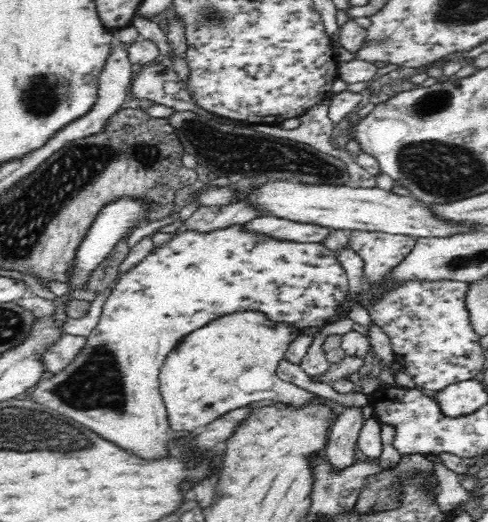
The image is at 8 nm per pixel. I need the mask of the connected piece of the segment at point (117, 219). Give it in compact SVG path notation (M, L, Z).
M119 199L115 203L109 203L109 207L105 207L95 223L93 223L92 229L89 234L79 245L77 249L77 265L75 265L75 271L71 275L71 281L69 281L69 289L84 289L84 281L88 278L88 273L99 263L105 259L106 253L119 241L123 236L127 236L127 233L131 229L136 229L138 223L144 216L146 205L144 201L133 201L132 199Z

